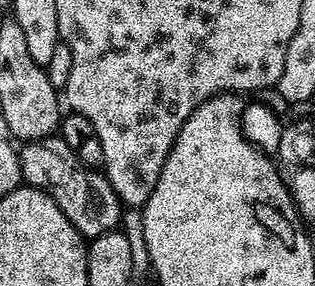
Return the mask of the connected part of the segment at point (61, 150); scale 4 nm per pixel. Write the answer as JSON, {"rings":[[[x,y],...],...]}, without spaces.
{"rings":[[[61,136],[25,143],[18,150],[18,159],[23,183],[44,191],[57,204],[60,212],[68,216],[70,223],[81,232],[83,238],[89,240],[109,230],[119,229],[124,207],[112,184],[101,169],[76,160],[76,152],[64,144]]]}

